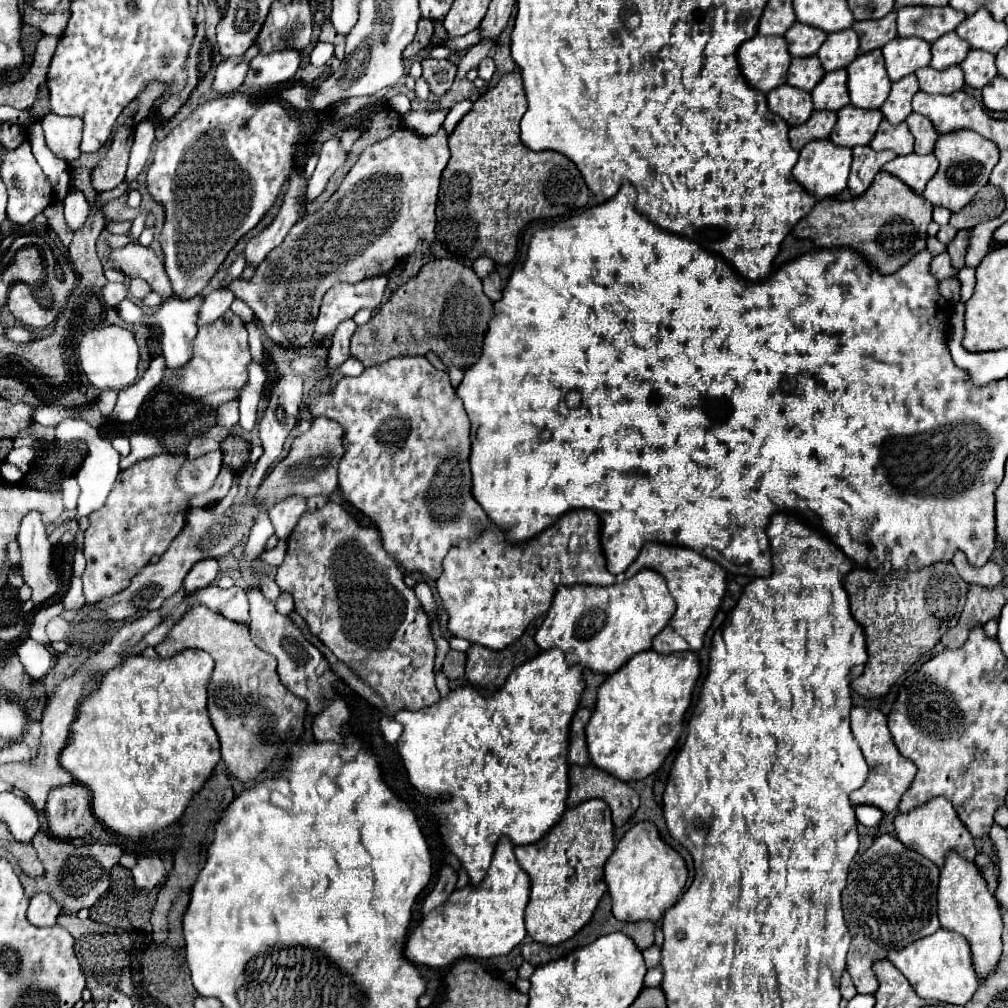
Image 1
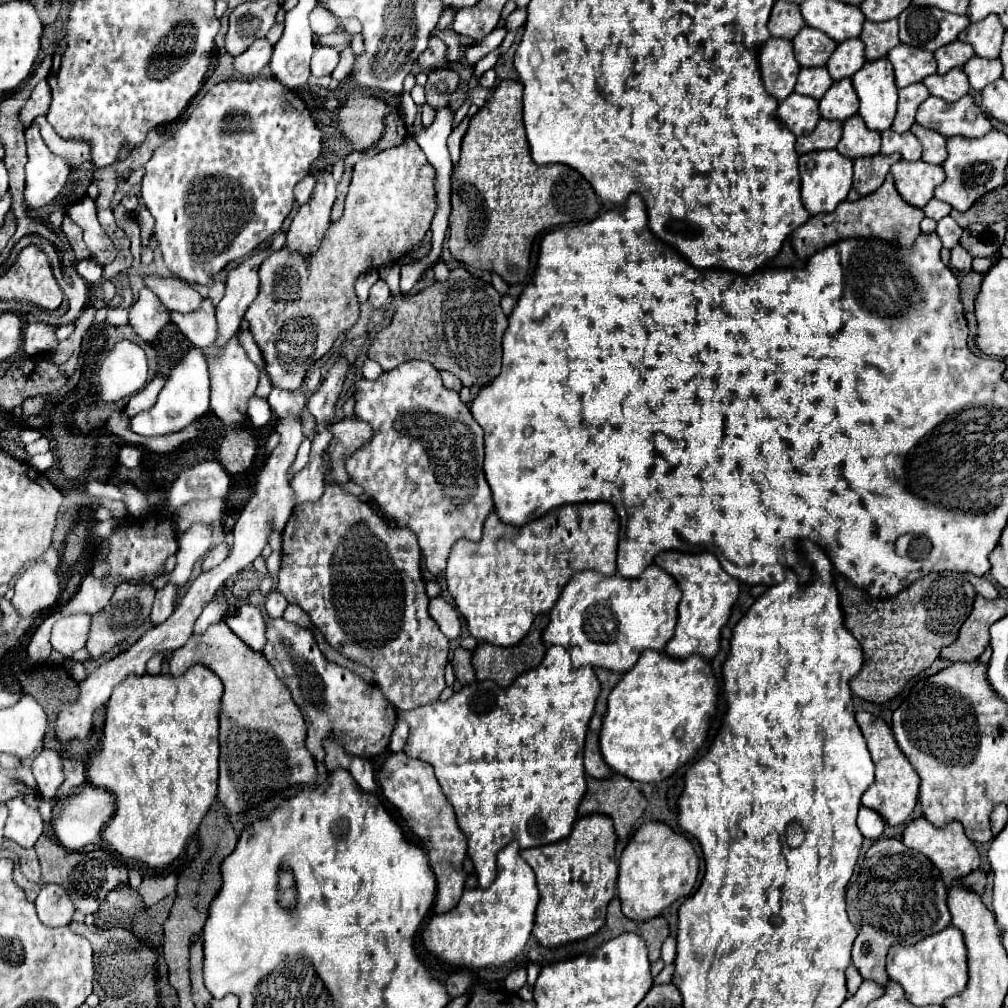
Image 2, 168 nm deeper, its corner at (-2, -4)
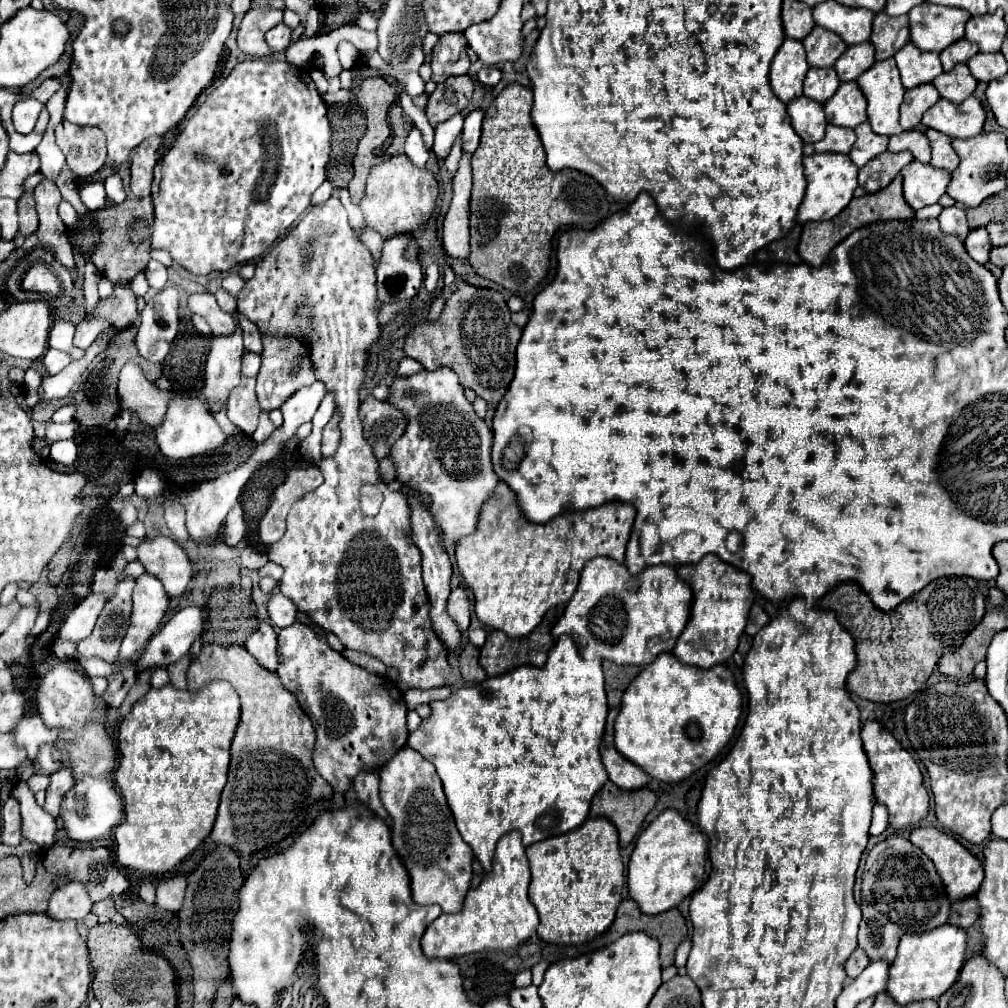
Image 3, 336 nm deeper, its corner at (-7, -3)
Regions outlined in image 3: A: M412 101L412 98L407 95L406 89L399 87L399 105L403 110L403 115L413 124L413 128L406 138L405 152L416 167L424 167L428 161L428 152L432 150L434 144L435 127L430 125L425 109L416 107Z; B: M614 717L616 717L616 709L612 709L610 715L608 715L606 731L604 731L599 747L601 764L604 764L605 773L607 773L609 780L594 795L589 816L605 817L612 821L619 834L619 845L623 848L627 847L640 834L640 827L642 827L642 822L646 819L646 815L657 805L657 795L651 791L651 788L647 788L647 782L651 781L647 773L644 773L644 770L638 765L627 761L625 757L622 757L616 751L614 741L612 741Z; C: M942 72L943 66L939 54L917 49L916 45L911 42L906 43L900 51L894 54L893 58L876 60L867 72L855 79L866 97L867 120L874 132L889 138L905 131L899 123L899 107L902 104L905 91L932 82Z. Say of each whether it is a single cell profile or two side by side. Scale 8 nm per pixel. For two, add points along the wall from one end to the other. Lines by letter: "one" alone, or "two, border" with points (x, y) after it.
A: two, border (413, 126), (421, 132), (422, 140), (428, 150)
B: two, border (609, 780), (625, 789), (646, 786)
C: two, border (893, 57), (898, 69), (900, 82), (906, 89)

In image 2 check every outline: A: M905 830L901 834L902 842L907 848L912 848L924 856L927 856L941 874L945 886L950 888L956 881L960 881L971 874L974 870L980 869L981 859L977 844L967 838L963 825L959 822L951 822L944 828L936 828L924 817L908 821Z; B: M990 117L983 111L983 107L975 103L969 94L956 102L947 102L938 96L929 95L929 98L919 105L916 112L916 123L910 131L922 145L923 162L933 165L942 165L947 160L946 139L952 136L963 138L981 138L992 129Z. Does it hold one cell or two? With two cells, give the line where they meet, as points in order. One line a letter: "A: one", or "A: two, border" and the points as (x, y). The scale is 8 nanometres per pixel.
A: one
B: two, border (916, 123), (934, 129), (945, 139)

